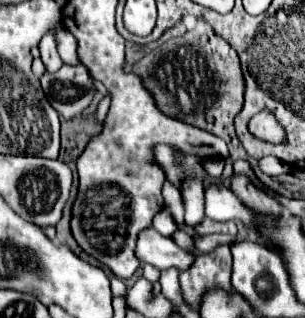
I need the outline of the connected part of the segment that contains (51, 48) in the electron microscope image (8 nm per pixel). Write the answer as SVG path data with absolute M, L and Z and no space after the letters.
M59 24L55 30L51 30L47 36L43 36L41 42L39 42L41 60L43 60L47 72L55 72L55 70L59 70L59 68L63 66L63 62L61 62L61 58L59 58L59 54L57 54L57 46L55 46L55 32L61 30L61 28L63 28L63 26Z

